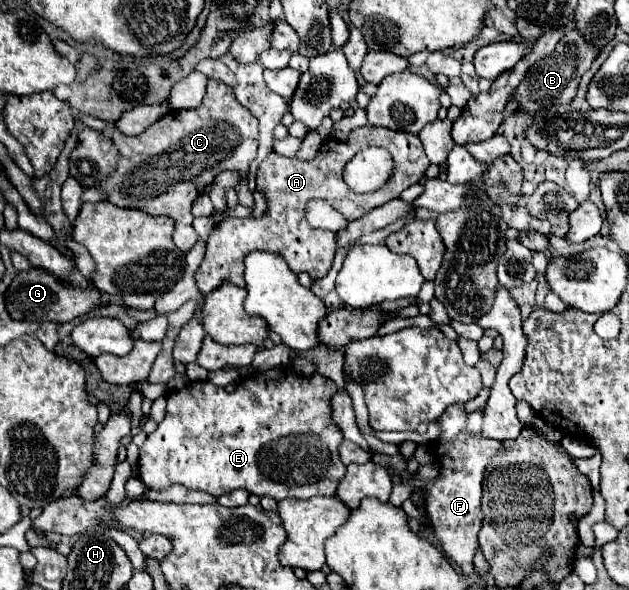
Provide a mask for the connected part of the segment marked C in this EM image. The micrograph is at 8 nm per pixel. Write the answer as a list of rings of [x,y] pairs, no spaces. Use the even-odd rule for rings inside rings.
[[[207,80],[203,102],[197,108],[167,112],[139,136],[125,136],[115,130],[111,138],[121,152],[121,160],[115,176],[97,188],[101,188],[115,206],[171,216],[175,220],[173,242],[181,252],[189,252],[197,242],[191,204],[219,172],[237,170],[243,176],[237,188],[239,202],[253,206],[253,194],[245,188],[245,176],[257,156],[257,120],[235,100],[231,88],[221,80]]]

